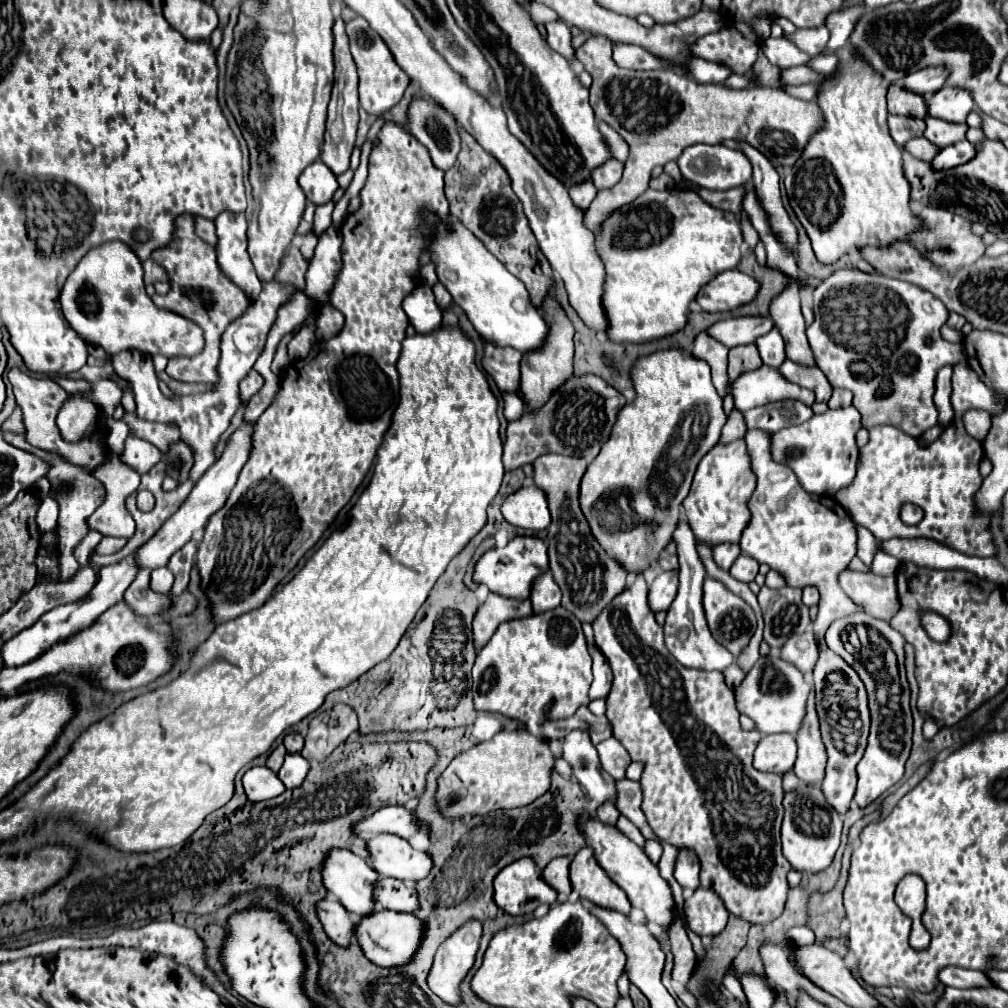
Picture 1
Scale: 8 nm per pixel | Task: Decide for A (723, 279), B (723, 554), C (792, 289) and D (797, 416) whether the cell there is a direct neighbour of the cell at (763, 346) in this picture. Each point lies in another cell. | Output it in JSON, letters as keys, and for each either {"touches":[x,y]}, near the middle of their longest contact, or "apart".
{"A":"apart","B":"apart","C":{"touches":[782,339]},"D":"apart"}

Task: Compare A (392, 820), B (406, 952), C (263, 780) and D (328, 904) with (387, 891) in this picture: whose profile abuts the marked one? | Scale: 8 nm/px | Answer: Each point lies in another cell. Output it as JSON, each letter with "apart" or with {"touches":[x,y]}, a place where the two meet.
{"A":"apart","B":{"touches":[396,910]},"C":"apart","D":"apart"}

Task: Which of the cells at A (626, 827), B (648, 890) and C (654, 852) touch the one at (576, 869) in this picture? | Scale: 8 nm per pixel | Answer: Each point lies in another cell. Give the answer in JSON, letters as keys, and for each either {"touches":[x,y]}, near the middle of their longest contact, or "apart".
{"A":"apart","B":{"touches":[609,876]},"C":"apart"}

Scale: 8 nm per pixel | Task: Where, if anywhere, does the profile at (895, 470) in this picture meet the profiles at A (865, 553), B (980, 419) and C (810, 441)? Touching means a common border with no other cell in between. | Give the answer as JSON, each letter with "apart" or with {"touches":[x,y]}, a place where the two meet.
{"A":{"touches":[868,529]},"B":{"touches":[966,428]},"C":{"touches":[855,475]}}

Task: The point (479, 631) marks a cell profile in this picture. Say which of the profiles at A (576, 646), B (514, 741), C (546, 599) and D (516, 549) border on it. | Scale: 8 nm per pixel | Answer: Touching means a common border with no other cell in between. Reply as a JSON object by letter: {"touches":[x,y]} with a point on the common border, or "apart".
{"A":{"touches":[500,624]},"B":"apart","C":{"touches":[531,605]},"D":{"touches":[508,596]}}

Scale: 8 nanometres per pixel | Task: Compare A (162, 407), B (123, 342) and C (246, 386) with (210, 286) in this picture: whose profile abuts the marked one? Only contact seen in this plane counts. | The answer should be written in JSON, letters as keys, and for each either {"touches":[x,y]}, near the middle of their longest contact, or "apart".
{"A":{"touches":[220,343]},"B":{"touches":[187,318]},"C":"apart"}

